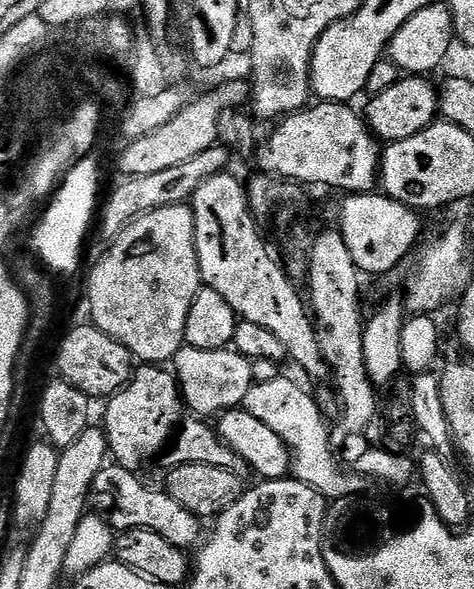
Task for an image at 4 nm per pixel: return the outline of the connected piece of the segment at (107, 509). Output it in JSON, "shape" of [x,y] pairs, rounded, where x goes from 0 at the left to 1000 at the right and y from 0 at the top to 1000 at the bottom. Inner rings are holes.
{"shape":[[[226,791],[200,812],[192,825],[188,852],[194,868],[203,874],[228,883],[230,895],[255,903],[272,903],[281,896],[308,896],[327,900],[327,907],[344,907],[352,920],[392,934],[407,934],[426,922],[426,885],[411,873],[386,866],[369,846],[361,846],[354,835],[312,829],[297,817],[291,803],[253,791]]]}

